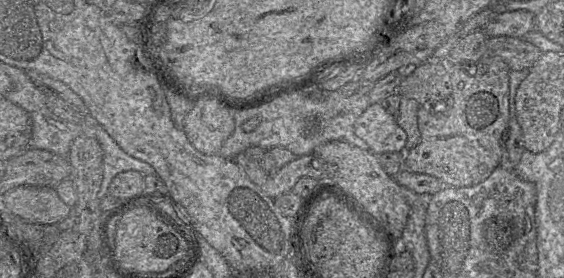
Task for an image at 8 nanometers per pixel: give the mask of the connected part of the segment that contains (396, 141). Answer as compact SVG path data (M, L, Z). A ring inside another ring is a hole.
M380 103L369 105L356 119L354 132L367 143L369 150L375 155L387 152L404 153L407 134Z

